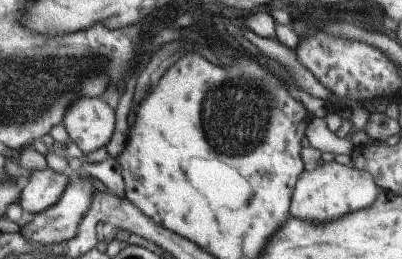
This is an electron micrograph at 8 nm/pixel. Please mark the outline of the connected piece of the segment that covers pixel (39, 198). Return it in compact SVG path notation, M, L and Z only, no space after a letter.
M52 168L33 170L23 185L19 205L30 214L44 212L60 200L68 184L68 171L56 172Z

